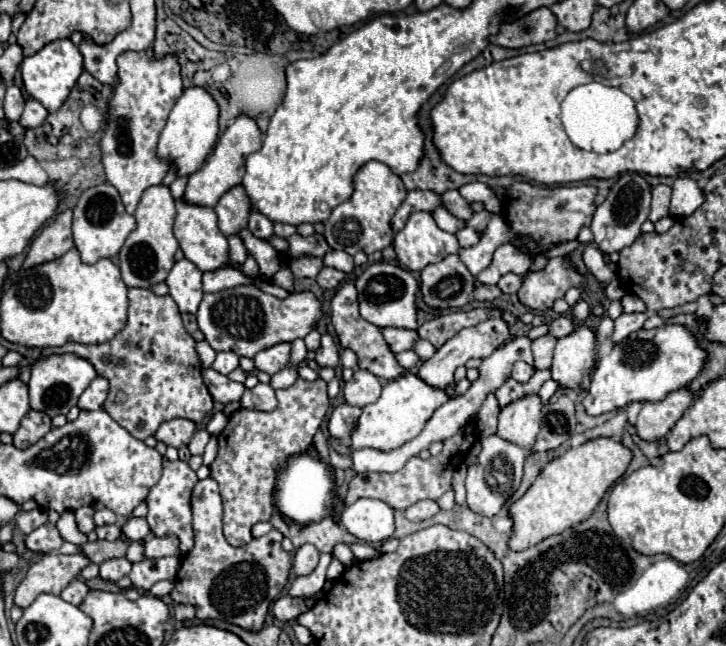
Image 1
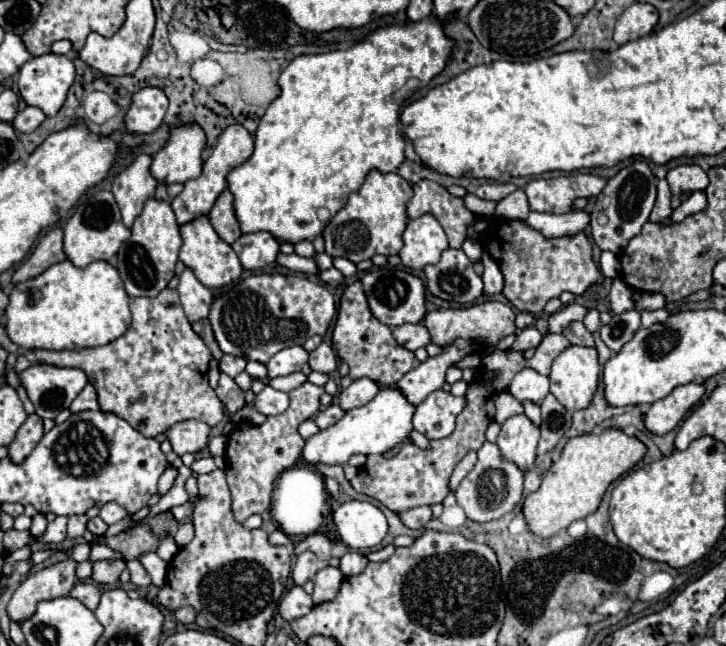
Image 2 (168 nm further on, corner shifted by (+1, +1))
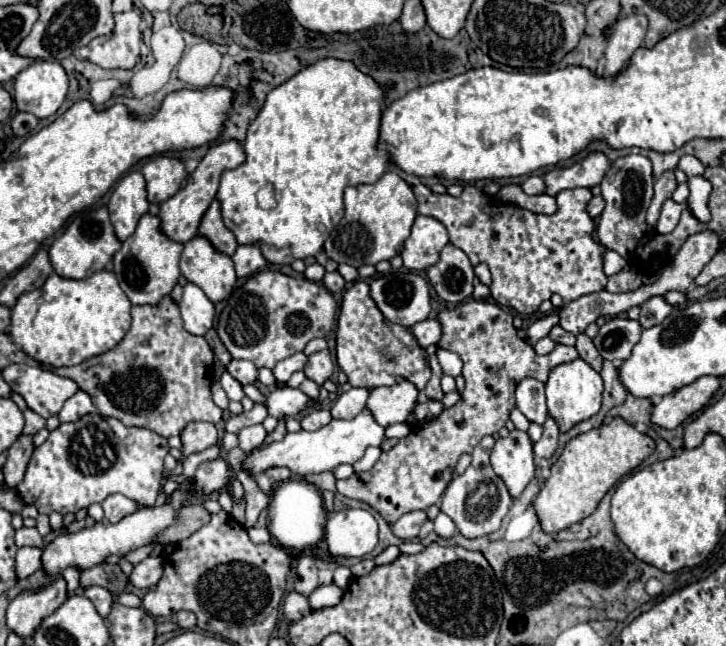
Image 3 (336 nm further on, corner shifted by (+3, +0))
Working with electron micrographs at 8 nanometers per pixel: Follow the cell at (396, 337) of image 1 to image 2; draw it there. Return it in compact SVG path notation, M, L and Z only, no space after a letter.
M399 325L393 327L393 335L399 345L403 345L409 351L415 351L419 347L427 347L431 343L431 335L425 325Z

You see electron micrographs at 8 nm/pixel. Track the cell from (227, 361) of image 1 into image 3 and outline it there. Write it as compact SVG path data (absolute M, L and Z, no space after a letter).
M231 360L227 372L241 384L253 384L257 380L257 366L249 360Z

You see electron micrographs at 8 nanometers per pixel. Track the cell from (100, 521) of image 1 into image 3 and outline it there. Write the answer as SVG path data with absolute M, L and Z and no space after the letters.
M113 494L103 502L103 510L105 510L105 518L109 522L119 522L121 518L133 514L137 510L137 504L129 498L125 498L123 494Z

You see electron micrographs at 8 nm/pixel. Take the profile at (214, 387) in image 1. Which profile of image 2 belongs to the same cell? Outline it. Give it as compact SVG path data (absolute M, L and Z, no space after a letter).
M221 373L221 377L219 377L219 387L215 389L215 393L217 393L217 397L225 403L229 415L233 415L237 409L241 409L241 407L245 405L243 391L241 391L241 389L237 387L237 383L235 383L231 377L227 377L225 373Z

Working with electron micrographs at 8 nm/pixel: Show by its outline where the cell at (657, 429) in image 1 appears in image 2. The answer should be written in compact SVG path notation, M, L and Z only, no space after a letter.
M687 383L675 387L667 397L655 401L645 413L645 427L655 435L665 435L677 427L677 423L693 409L705 395L703 383Z

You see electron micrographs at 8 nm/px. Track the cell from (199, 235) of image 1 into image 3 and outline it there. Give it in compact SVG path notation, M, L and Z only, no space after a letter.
M199 234L185 242L181 272L189 282L197 284L211 302L223 300L237 282L233 260Z

